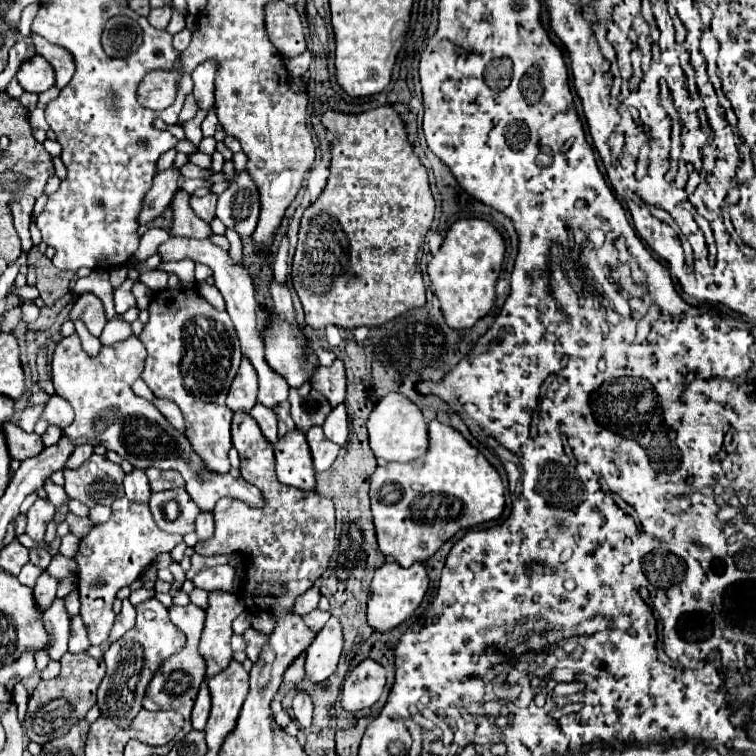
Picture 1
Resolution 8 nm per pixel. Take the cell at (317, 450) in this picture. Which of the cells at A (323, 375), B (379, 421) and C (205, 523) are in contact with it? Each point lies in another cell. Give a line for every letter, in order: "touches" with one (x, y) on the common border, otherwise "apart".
A: apart
B: apart
C: apart

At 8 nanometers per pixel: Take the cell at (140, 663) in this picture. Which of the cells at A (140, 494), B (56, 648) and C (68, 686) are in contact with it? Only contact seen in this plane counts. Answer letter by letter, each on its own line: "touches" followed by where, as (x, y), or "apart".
A: apart
B: apart
C: touches (101, 680)

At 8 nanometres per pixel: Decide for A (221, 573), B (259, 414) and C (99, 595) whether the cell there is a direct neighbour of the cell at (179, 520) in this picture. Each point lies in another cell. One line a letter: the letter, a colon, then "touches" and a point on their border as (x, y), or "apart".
A: apart
B: apart
C: touches (157, 526)

